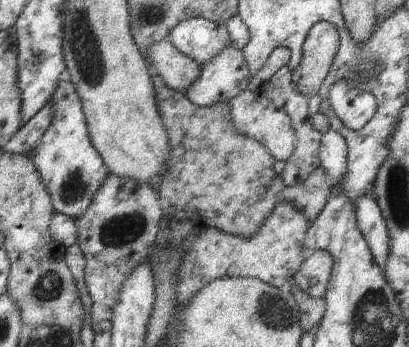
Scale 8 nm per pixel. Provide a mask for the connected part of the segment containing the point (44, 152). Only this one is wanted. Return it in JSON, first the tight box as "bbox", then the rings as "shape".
{"bbox":[33,79,108,220],"shape":[[[62,79],[50,102],[55,103],[56,115],[46,135],[33,149],[33,163],[50,192],[56,213],[66,214],[76,220],[93,205],[99,188],[105,183],[108,168],[102,161],[97,147],[94,147],[82,98],[72,81]]]}

